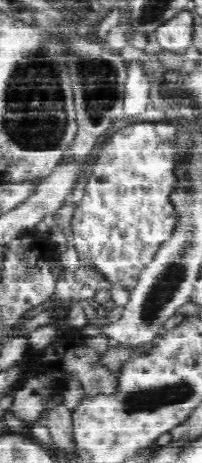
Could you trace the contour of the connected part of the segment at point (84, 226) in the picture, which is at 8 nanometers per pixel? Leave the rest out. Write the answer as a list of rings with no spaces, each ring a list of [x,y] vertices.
[[[160,121],[133,122],[115,132],[100,150],[93,165],[93,176],[84,189],[85,195],[74,211],[71,226],[81,265],[99,270],[113,287],[129,291],[135,288],[145,265],[149,265],[158,247],[173,233],[177,218],[177,210],[171,204],[173,185],[177,183],[173,175],[175,135],[177,129],[172,123]]]

